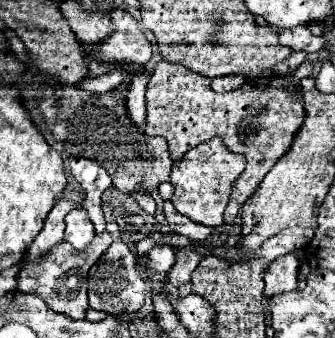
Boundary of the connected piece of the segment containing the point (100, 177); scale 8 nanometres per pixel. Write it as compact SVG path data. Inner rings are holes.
M70 158L70 170L74 174L74 178L78 180L78 184L82 186L86 198L82 202L82 206L86 208L96 234L106 230L106 220L102 214L102 206L100 206L100 196L102 192L112 184L108 172L96 164L94 160L88 158Z

